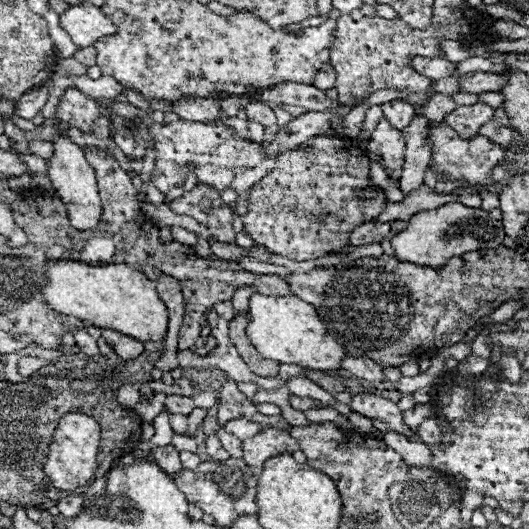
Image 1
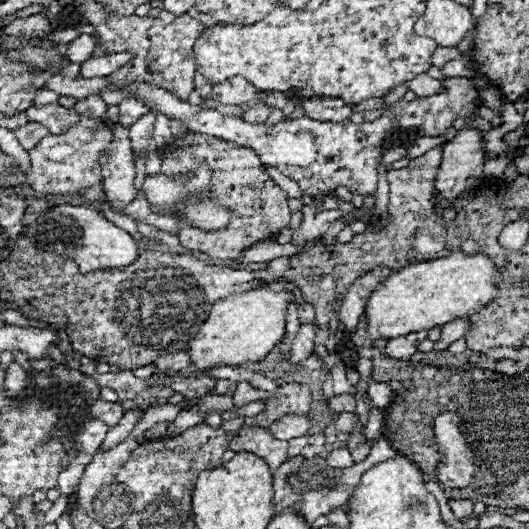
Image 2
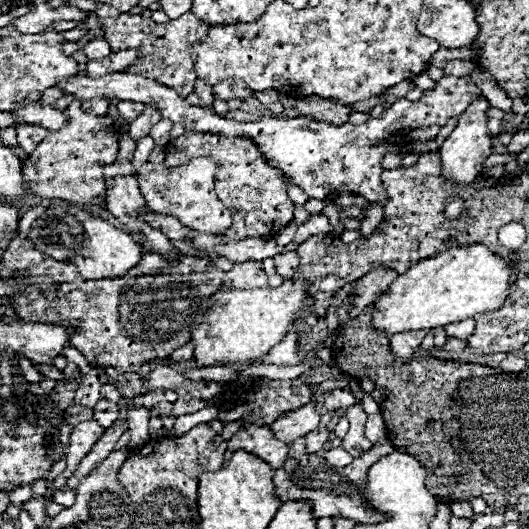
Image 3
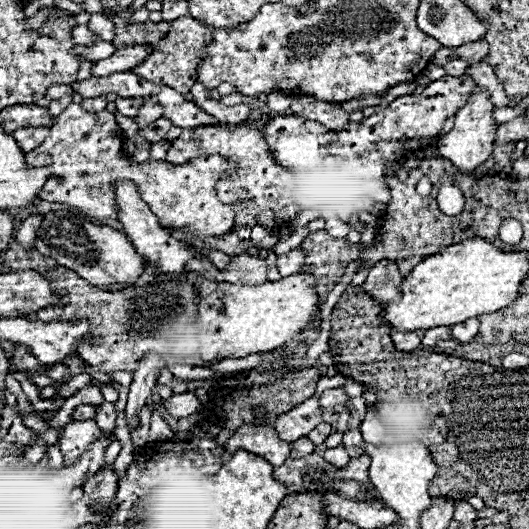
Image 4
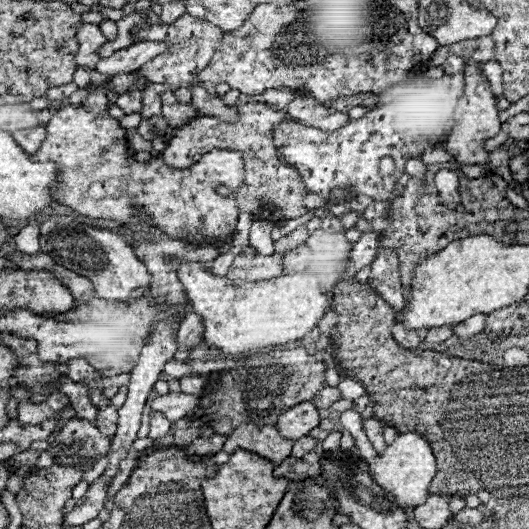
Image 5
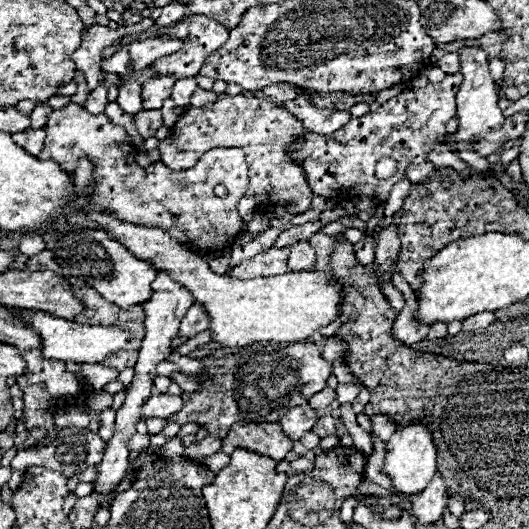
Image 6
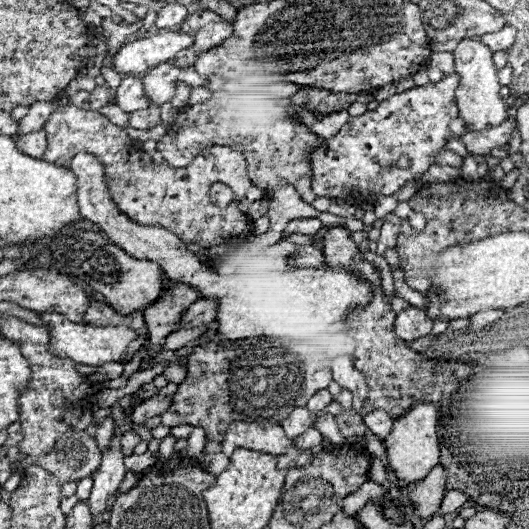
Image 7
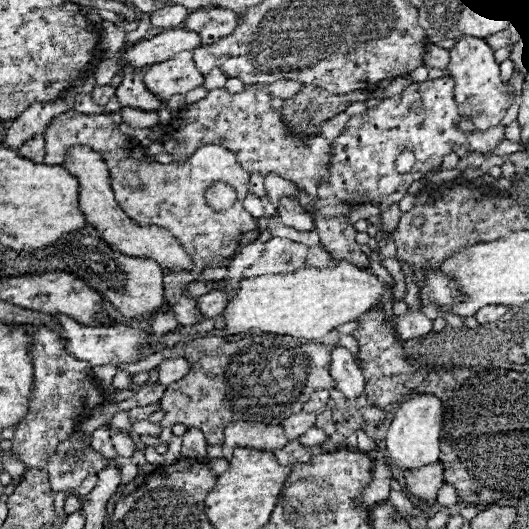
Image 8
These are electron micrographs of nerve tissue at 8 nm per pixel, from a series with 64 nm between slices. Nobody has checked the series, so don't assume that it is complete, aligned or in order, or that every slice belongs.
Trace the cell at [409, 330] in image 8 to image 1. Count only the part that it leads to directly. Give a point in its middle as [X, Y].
[125, 348]

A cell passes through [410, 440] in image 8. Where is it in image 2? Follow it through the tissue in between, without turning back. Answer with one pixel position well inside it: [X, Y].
[390, 512]

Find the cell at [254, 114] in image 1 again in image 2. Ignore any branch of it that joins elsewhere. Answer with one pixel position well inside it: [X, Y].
[258, 114]

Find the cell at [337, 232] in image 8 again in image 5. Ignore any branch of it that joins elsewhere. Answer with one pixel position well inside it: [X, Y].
[526, 448]

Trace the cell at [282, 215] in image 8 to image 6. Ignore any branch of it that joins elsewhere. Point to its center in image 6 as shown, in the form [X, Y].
[295, 235]

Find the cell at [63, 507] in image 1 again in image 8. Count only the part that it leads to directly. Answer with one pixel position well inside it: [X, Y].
[494, 522]

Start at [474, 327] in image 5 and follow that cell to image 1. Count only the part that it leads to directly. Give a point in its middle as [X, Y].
[87, 344]

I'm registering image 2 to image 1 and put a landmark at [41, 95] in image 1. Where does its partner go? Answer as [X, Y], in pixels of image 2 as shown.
[487, 95]

